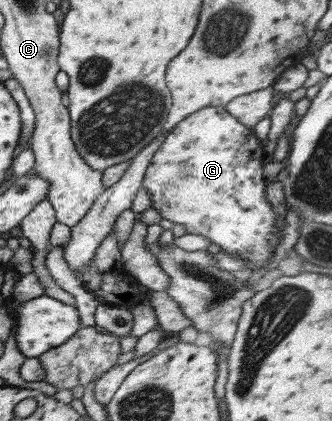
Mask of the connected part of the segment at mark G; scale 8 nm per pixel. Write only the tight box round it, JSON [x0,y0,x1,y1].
[142,106,282,268]

